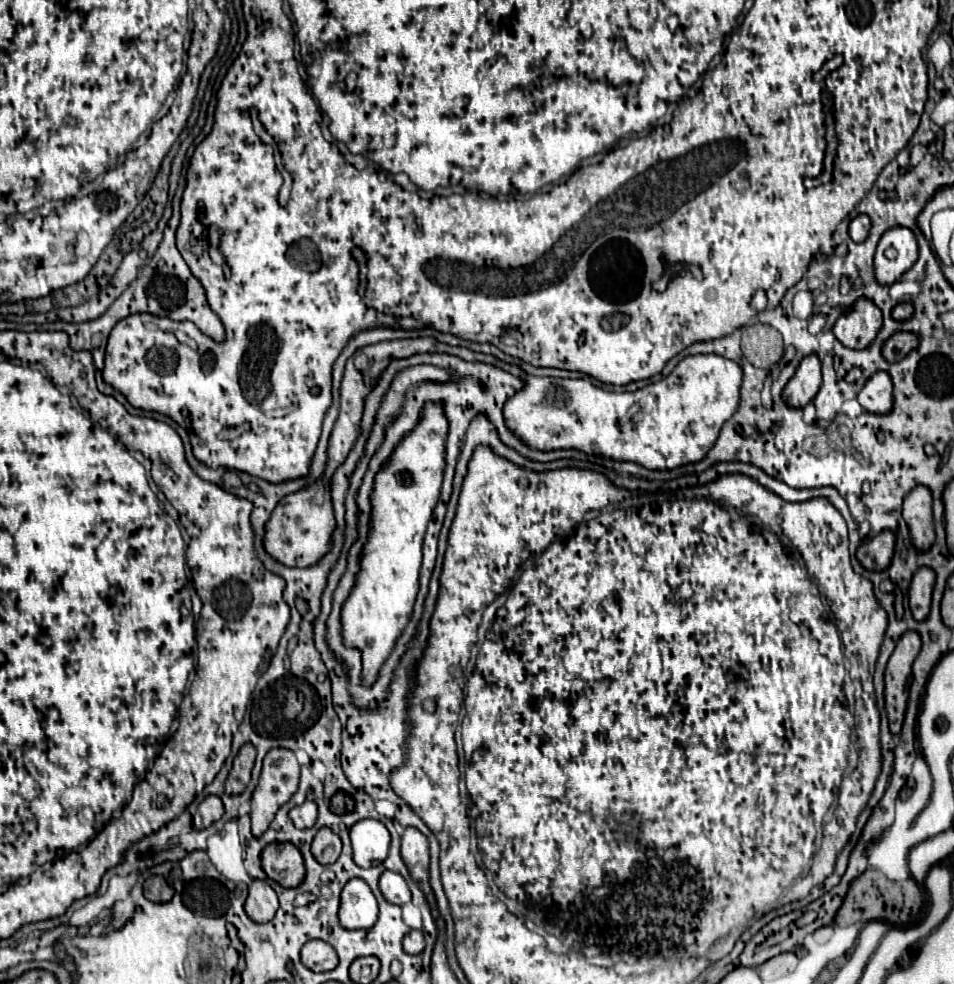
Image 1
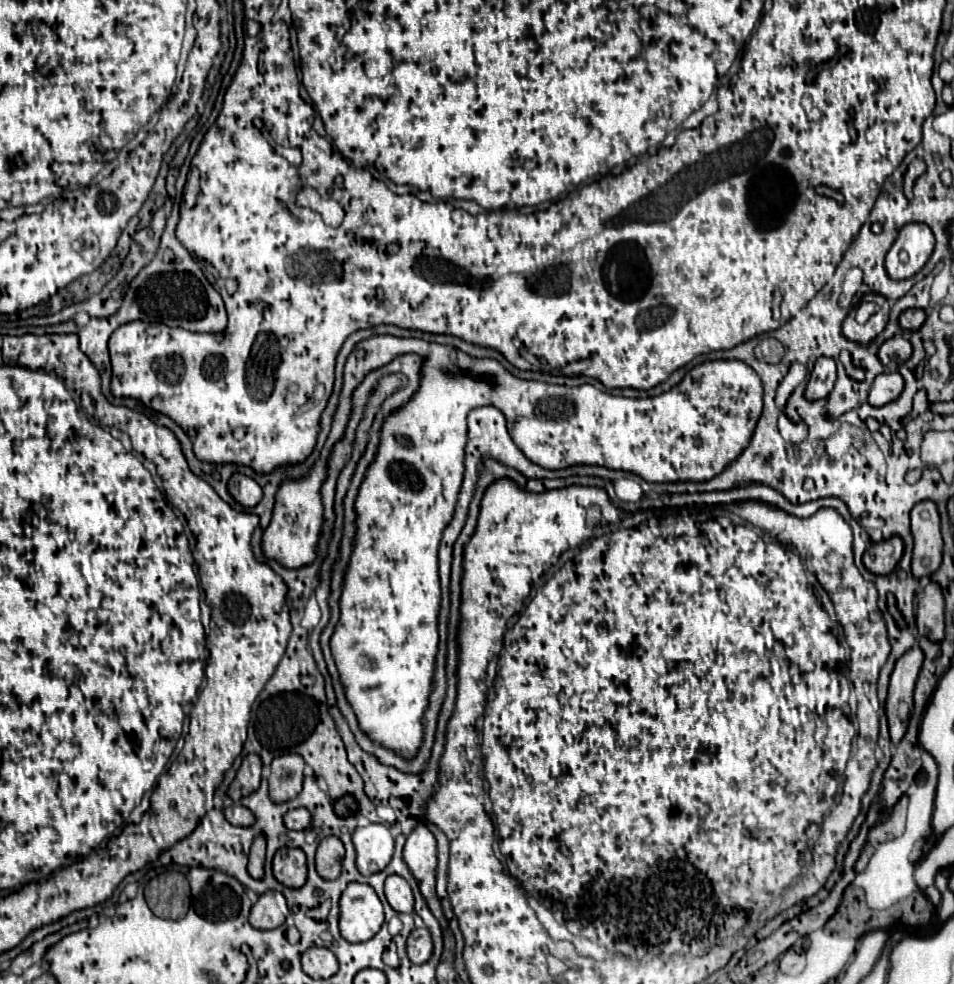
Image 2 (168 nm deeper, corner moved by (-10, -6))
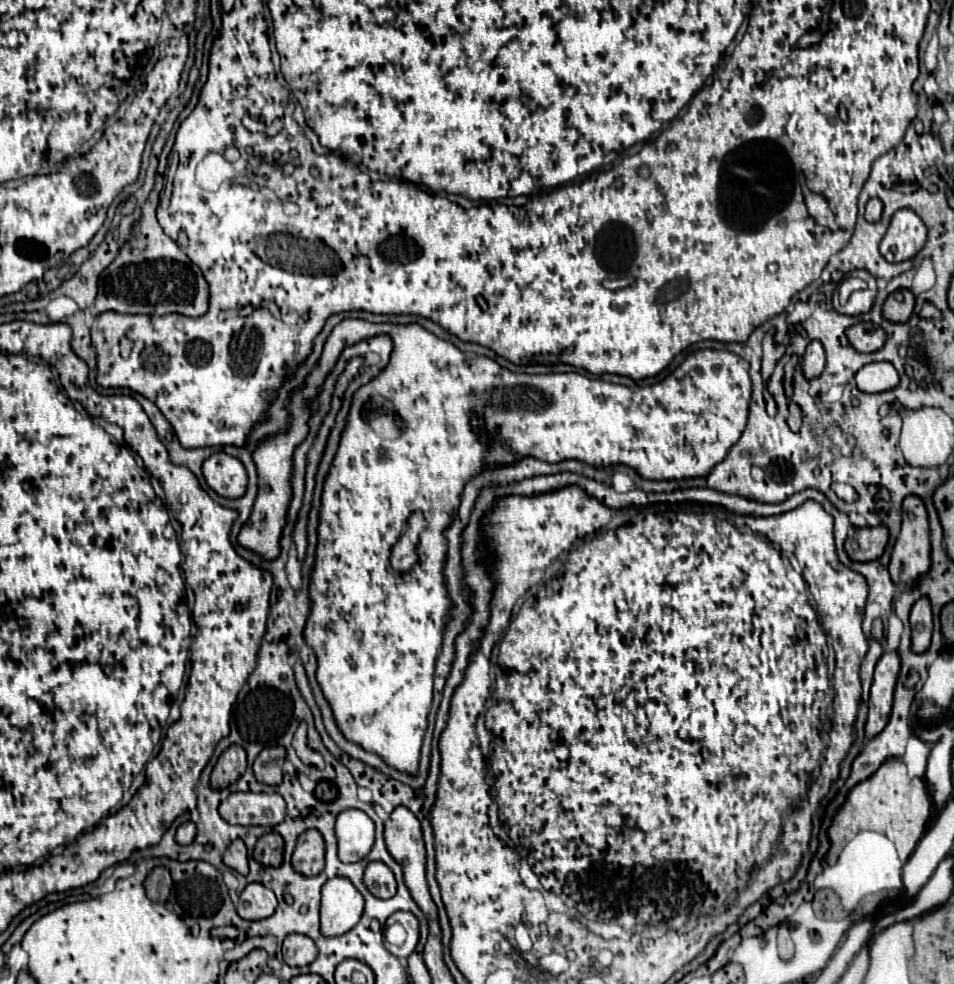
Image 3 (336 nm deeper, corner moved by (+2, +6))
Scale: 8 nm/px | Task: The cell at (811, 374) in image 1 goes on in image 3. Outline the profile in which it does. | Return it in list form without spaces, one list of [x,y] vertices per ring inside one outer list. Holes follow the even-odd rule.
[[[810,340],[810,344],[806,346],[806,354],[804,354],[804,360],[802,360],[802,370],[804,370],[804,376],[808,380],[812,378],[818,378],[824,370],[824,346],[818,342],[818,340]]]

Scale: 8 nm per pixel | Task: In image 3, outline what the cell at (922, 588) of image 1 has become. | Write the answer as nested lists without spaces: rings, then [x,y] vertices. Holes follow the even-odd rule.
[[[920,598],[912,606],[910,626],[912,626],[912,650],[916,654],[926,652],[932,638],[932,610],[928,598]]]

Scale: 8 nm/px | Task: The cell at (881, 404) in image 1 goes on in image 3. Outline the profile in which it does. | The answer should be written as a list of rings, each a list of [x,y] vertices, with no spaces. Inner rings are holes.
[[[872,362],[858,370],[856,386],[862,392],[886,392],[896,388],[900,376],[890,362]]]

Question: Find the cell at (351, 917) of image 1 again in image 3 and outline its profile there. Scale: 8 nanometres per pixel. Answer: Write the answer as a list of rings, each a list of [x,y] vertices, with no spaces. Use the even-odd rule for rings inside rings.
[[[332,878],[322,886],[320,932],[340,936],[354,928],[362,916],[364,898],[348,878]]]

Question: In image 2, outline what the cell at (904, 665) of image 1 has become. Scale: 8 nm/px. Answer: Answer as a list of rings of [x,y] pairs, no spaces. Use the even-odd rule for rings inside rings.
[[[910,648],[902,658],[898,658],[894,672],[890,676],[890,690],[888,690],[888,700],[886,700],[886,716],[888,716],[888,726],[890,726],[890,738],[892,744],[896,746],[904,734],[906,734],[906,718],[900,718],[900,704],[912,706],[912,694],[914,694],[914,684],[918,678],[918,672],[922,668],[924,654],[920,648]]]

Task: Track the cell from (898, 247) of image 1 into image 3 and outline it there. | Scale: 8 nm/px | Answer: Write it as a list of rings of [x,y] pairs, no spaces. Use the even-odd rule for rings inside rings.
[[[898,210],[880,242],[880,254],[888,262],[912,260],[926,244],[926,226],[914,210]]]

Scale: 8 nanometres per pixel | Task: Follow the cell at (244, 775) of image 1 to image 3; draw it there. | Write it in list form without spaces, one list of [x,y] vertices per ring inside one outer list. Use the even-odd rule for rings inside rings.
[[[232,744],[228,750],[224,750],[212,770],[210,786],[214,790],[226,790],[232,782],[236,782],[246,770],[246,752],[242,746]]]

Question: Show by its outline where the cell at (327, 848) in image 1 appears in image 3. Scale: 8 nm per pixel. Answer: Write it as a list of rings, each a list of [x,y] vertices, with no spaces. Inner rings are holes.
[[[306,830],[298,836],[292,866],[302,876],[316,876],[324,870],[324,838],[318,830]]]

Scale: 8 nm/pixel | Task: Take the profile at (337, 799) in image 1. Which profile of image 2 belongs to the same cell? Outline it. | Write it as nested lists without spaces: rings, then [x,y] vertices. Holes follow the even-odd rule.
[[[346,794],[346,796],[342,796],[340,800],[336,800],[334,810],[336,810],[338,816],[354,816],[354,814],[358,812],[358,802],[354,800],[354,796]]]

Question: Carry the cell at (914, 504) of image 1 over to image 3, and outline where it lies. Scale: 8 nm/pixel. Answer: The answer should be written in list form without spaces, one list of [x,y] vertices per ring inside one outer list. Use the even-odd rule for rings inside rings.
[[[906,496],[904,498],[904,512],[902,512],[902,530],[896,538],[892,558],[890,558],[890,576],[894,584],[904,582],[908,588],[912,588],[920,576],[924,576],[930,570],[930,532],[928,532],[928,514],[918,496]]]

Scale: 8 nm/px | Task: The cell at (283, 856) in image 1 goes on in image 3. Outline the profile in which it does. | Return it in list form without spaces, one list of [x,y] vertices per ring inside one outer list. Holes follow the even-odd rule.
[[[270,832],[258,838],[254,846],[254,860],[262,866],[280,866],[284,852],[284,840],[278,832]]]

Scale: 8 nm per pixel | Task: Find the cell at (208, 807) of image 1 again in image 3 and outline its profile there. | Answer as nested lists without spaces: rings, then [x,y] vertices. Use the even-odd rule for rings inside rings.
[[[234,792],[220,804],[220,816],[240,826],[276,826],[286,816],[286,802],[280,794]]]

